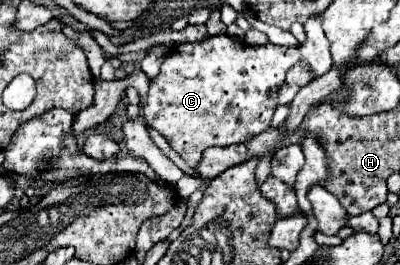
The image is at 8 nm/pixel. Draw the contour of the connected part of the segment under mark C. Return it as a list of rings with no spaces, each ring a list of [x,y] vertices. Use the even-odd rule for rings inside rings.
[[[229,34],[209,36],[201,42],[177,44],[161,64],[159,76],[151,80],[147,102],[143,106],[145,122],[153,126],[191,168],[197,168],[205,148],[241,144],[269,128],[271,116],[277,108],[279,88],[285,82],[287,70],[297,62],[299,50],[293,46],[249,46],[239,38],[231,38]]]

